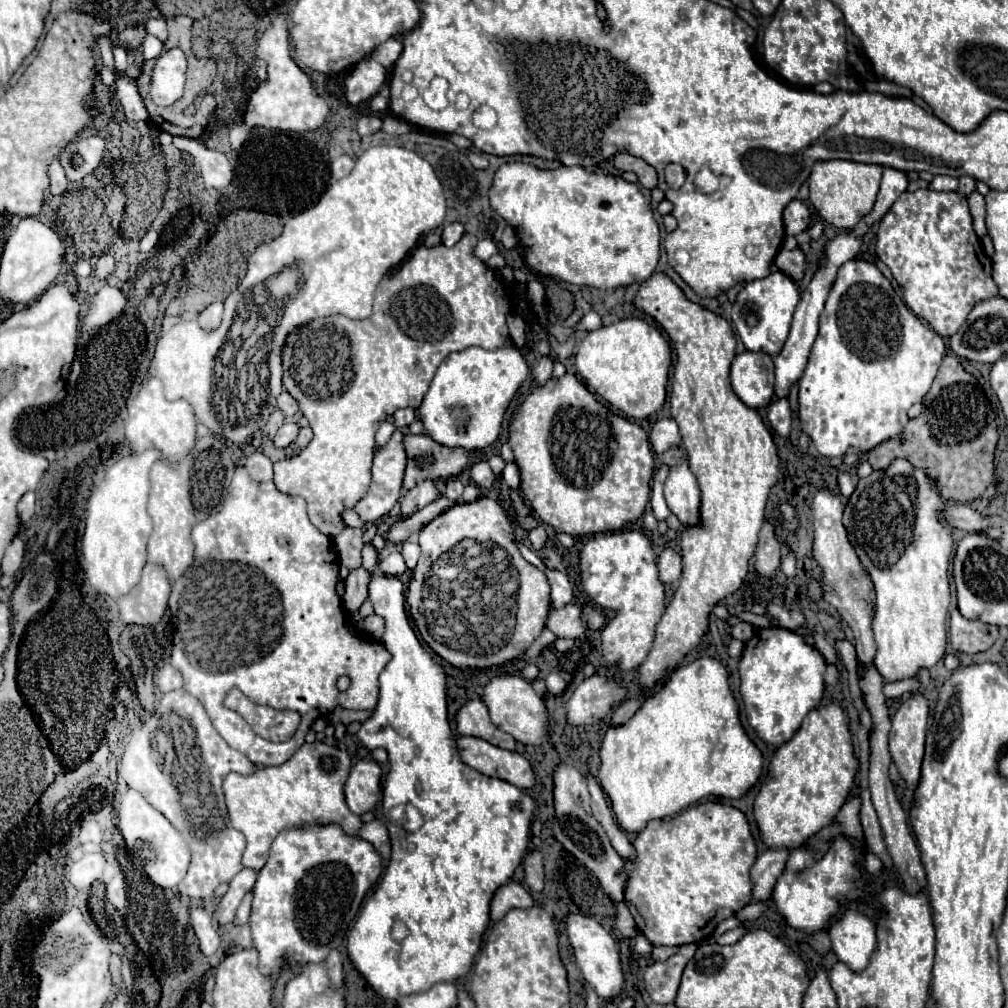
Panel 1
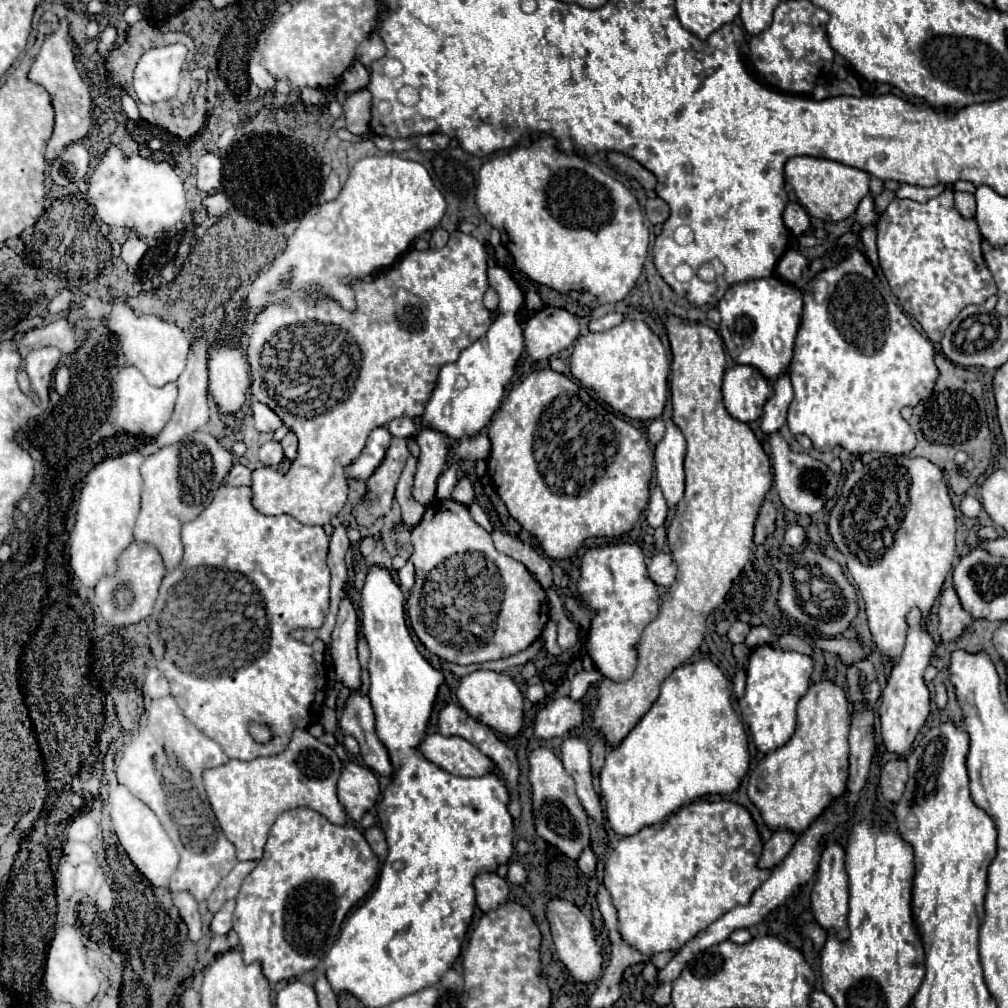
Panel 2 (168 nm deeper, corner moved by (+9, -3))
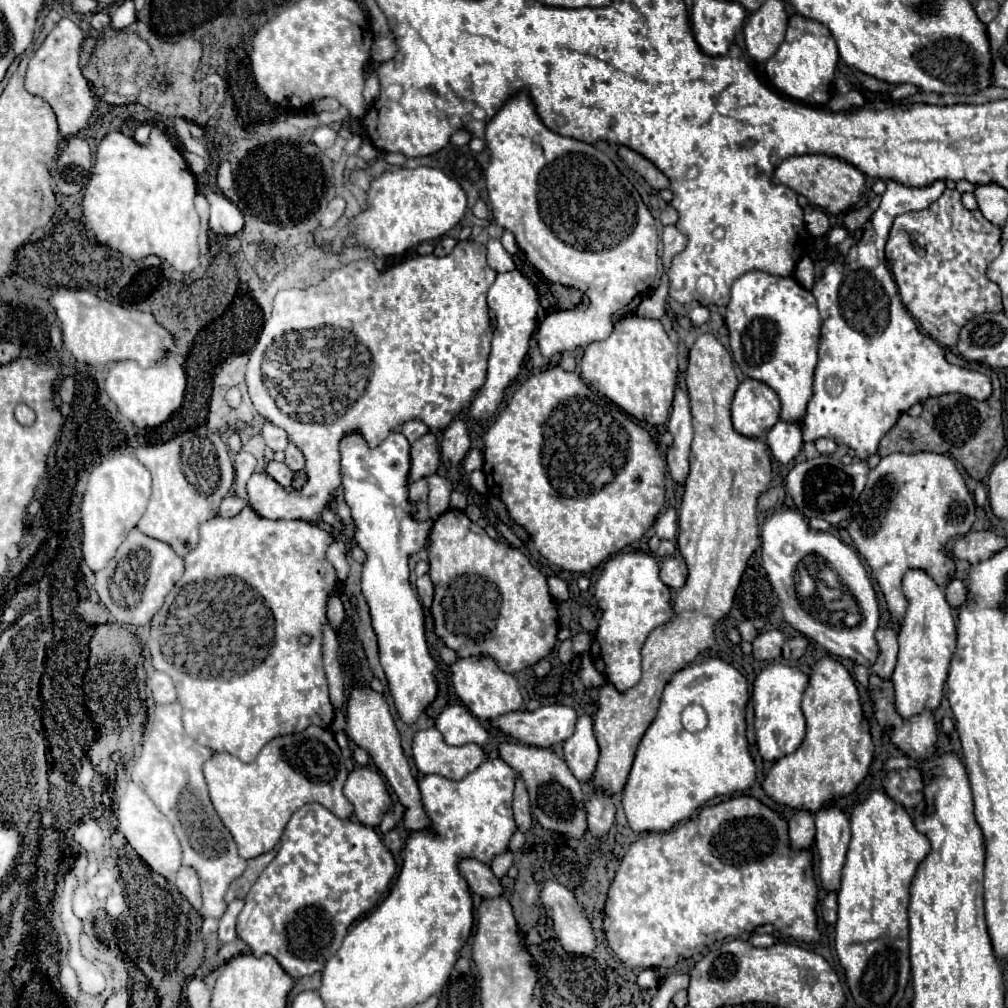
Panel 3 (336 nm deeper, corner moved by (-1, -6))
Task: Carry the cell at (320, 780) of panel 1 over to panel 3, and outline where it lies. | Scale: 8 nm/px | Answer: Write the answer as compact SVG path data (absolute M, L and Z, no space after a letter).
M308 726L298 734L276 736L260 750L252 764L244 764L228 752L216 752L206 760L204 776L214 810L230 830L238 854L246 860L270 852L278 844L290 816L304 804L318 802L338 818L350 818L354 810L342 794L348 770L340 746L332 730L320 726Z

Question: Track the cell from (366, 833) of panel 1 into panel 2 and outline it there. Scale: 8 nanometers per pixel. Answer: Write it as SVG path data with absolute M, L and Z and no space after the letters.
M372 825L370 829L364 831L364 837L366 837L370 849L374 851L374 855L376 855L380 861L384 861L384 859L386 859L386 839L384 839L382 829L380 829L378 825Z

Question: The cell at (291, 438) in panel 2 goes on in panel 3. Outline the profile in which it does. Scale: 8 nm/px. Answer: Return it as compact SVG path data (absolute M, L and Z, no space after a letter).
M288 444L284 454L286 454L286 464L288 464L288 468L292 472L298 472L298 470L304 468L304 456L302 456L302 452L294 444Z

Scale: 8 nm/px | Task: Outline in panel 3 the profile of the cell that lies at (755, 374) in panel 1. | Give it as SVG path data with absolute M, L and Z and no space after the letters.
M746 378L732 400L734 430L746 438L764 436L780 420L780 400L764 382Z

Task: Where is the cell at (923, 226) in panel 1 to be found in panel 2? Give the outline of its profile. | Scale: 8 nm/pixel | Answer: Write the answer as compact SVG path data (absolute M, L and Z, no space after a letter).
M946 189L942 195L930 199L928 203L918 203L912 199L894 199L886 211L876 221L878 231L878 257L880 267L888 279L892 293L900 299L902 309L908 317L918 321L926 331L928 339L940 341L946 327L958 317L966 305L980 305L992 293L996 293L994 277L986 269L986 261L980 249L980 231L974 219L964 219L954 207L952 189Z

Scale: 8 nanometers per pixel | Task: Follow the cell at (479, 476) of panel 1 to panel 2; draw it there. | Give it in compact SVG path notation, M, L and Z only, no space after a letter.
M462 477L456 483L456 487L452 491L452 499L462 503L462 505L466 505L466 507L472 505L472 501L474 501L474 483L472 483L470 477Z

